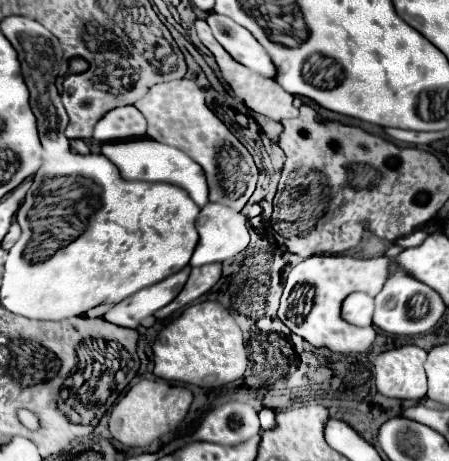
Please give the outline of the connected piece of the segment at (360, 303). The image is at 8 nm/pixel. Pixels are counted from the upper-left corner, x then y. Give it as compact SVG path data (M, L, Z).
M355 292L345 298L343 302L343 320L355 326L371 326L373 318L373 298L361 292Z

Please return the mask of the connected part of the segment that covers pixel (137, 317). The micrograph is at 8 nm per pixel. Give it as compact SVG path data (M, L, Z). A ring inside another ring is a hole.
M185 266L177 274L171 274L169 278L161 280L159 284L139 290L137 294L115 304L103 318L117 326L137 328L143 318L147 318L153 312L157 312L159 308L167 306L181 292L181 288L185 286L185 282L189 278L189 270L191 270L191 266Z

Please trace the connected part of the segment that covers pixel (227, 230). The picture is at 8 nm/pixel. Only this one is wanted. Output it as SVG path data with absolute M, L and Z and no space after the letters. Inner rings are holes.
M207 204L201 208L197 218L197 232L199 232L199 244L193 252L191 266L203 266L211 262L225 262L227 258L233 258L249 244L249 230L247 220L241 212L235 212L223 204Z

